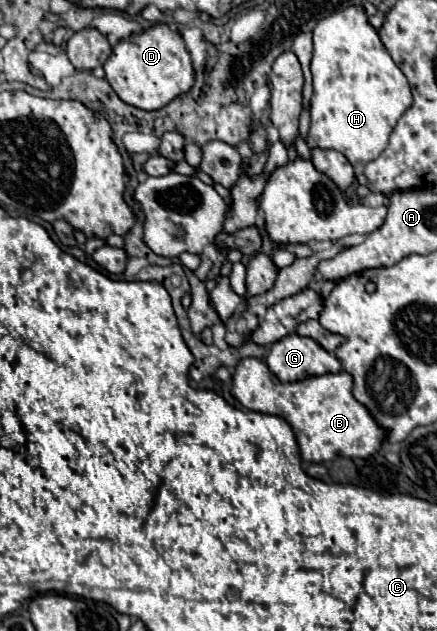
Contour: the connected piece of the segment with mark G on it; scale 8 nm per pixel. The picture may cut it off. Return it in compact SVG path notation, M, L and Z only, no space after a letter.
M298 333L276 341L268 351L266 365L282 383L342 371L340 361L332 353Z

